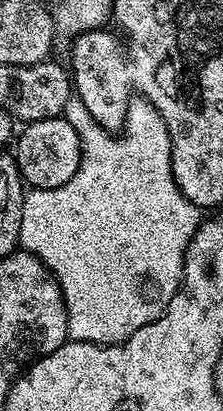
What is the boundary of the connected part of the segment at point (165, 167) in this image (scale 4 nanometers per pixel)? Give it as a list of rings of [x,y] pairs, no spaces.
[[[72,98],[64,108],[64,119],[74,126],[74,130],[80,139],[80,164],[76,172],[66,182],[57,188],[34,188],[24,193],[22,202],[22,226],[20,227],[19,247],[26,252],[33,252],[43,264],[50,269],[60,289],[64,291],[64,301],[68,311],[68,334],[73,340],[90,342],[91,344],[121,344],[128,340],[130,334],[142,330],[150,322],[154,322],[166,309],[170,298],[182,286],[184,279],[184,252],[188,249],[188,243],[194,238],[194,234],[200,229],[202,223],[201,209],[189,202],[180,192],[176,185],[176,179],[172,173],[172,143],[170,134],[164,119],[158,114],[156,107],[146,98],[136,98],[126,104],[126,111],[122,116],[124,124],[124,136],[111,136],[109,129],[103,124],[96,123],[96,120],[86,110],[86,106],[79,98]]]

